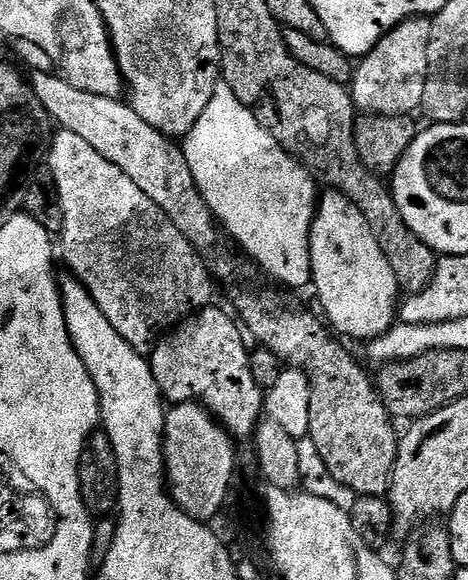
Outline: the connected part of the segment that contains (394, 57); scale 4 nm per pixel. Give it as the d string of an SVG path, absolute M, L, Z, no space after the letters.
M415 17L398 23L378 42L368 54L361 56L354 69L354 82L349 84L350 98L359 112L367 115L408 115L413 116L422 105L424 85L428 77L428 45L432 37L431 20Z

